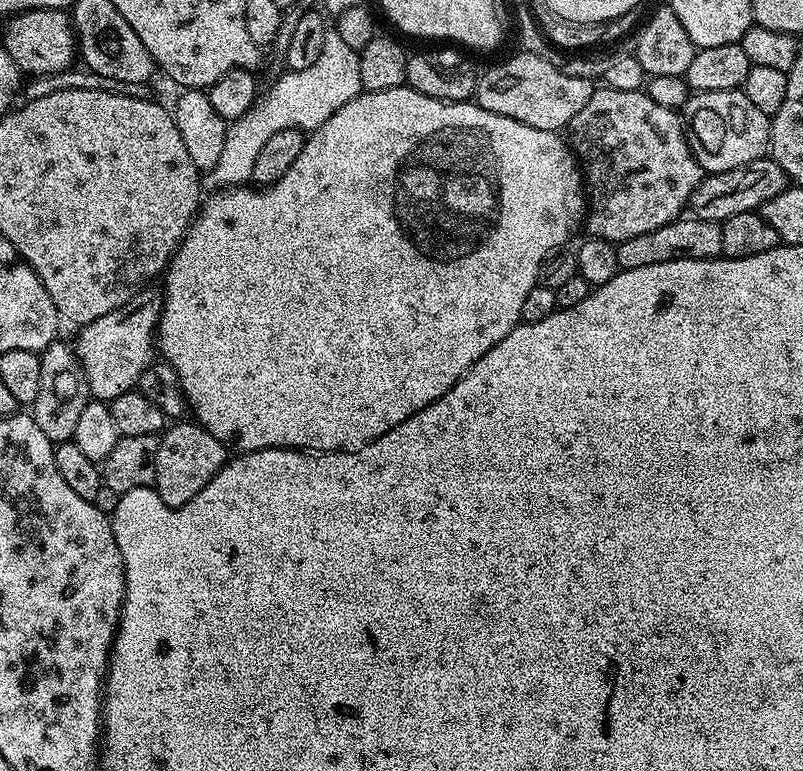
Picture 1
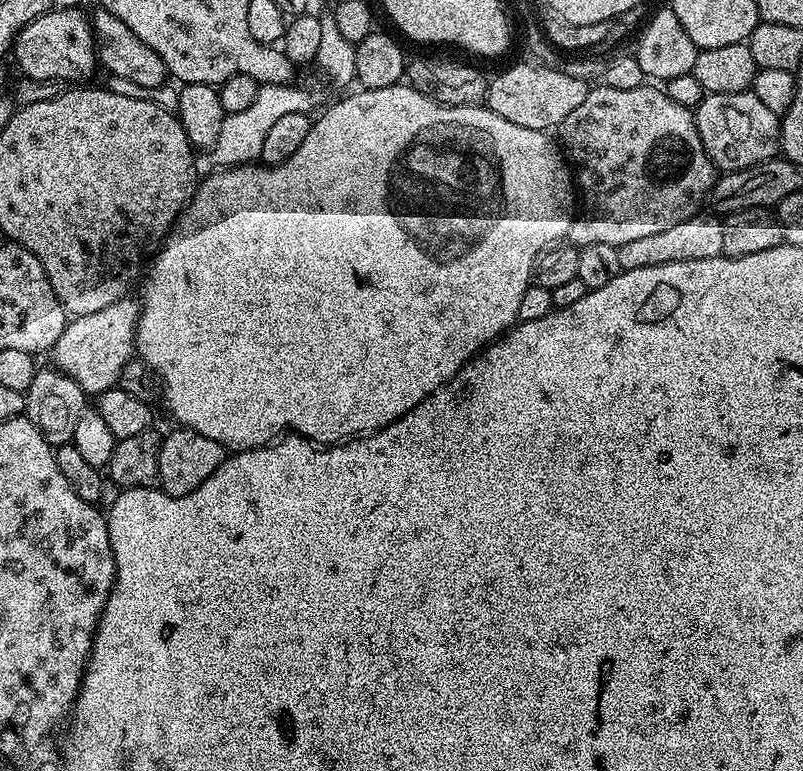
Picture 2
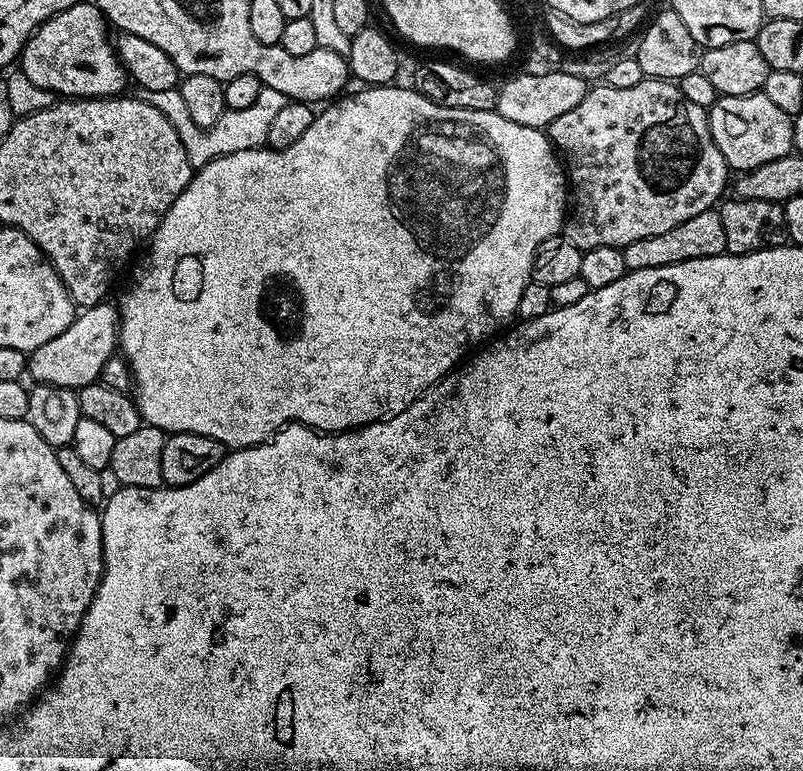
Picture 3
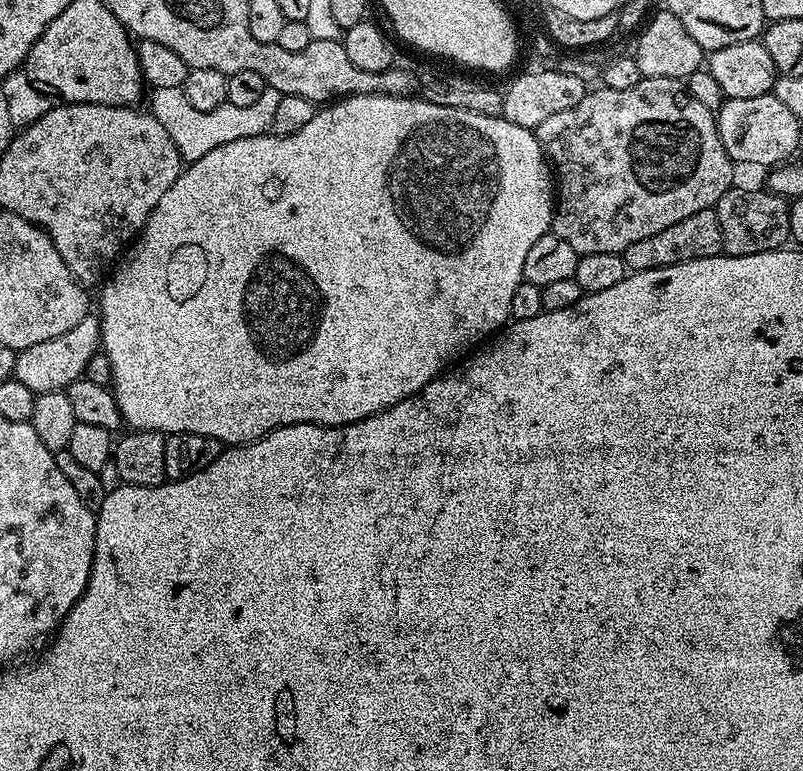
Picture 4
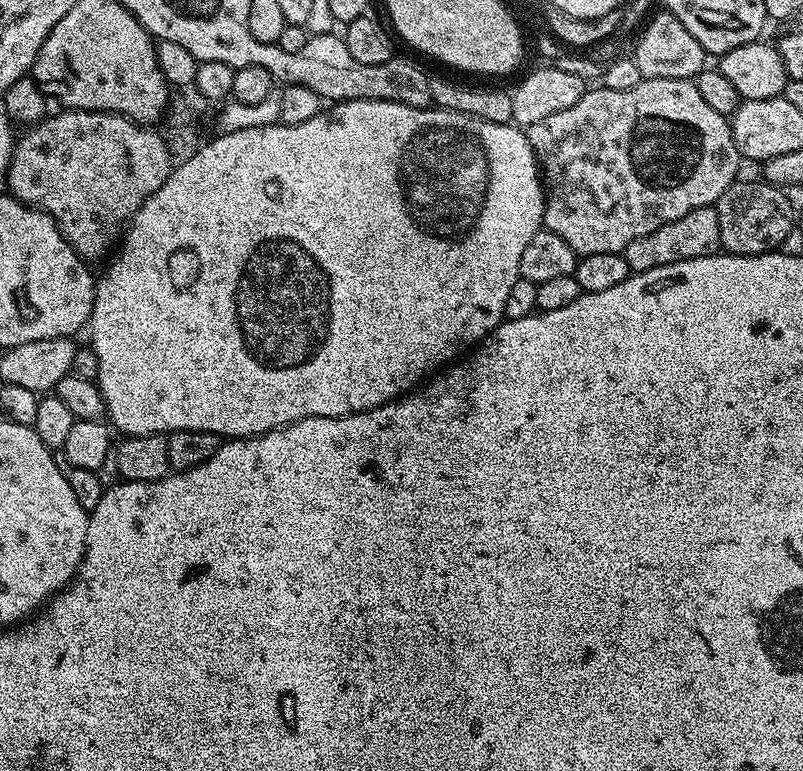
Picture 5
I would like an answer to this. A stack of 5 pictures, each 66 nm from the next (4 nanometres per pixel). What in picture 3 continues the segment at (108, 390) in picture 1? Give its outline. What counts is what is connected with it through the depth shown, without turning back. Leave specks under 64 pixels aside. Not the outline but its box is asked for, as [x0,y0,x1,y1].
[26,302,120,390]

